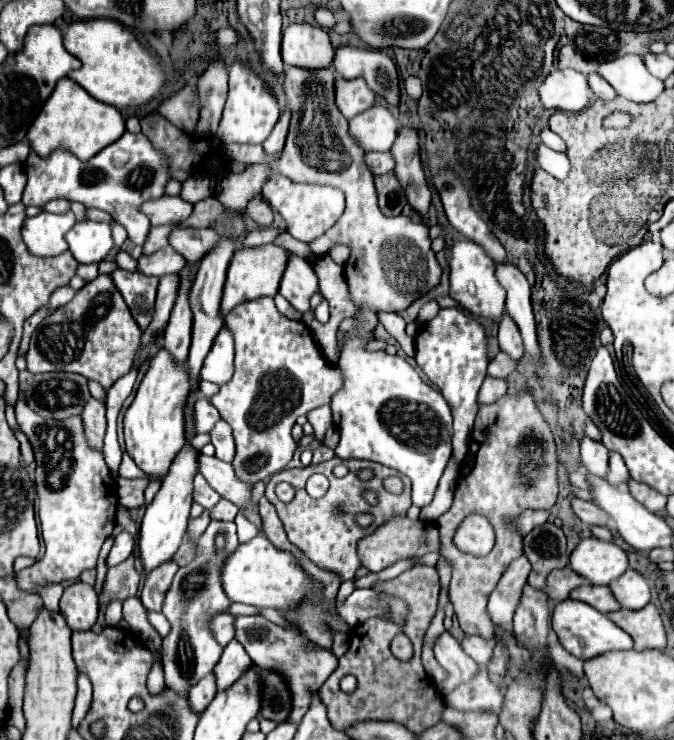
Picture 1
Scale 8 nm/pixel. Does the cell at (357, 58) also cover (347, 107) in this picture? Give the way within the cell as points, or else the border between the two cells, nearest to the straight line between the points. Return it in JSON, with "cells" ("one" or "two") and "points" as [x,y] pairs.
{"cells":"two","points":[[336,75],[347,80],[364,78],[367,86],[378,96],[378,100]]}

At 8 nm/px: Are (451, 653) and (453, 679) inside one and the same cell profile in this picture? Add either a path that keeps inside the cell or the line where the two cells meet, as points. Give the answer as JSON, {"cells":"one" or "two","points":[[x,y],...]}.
{"cells":"one","points":[[454,668]]}

